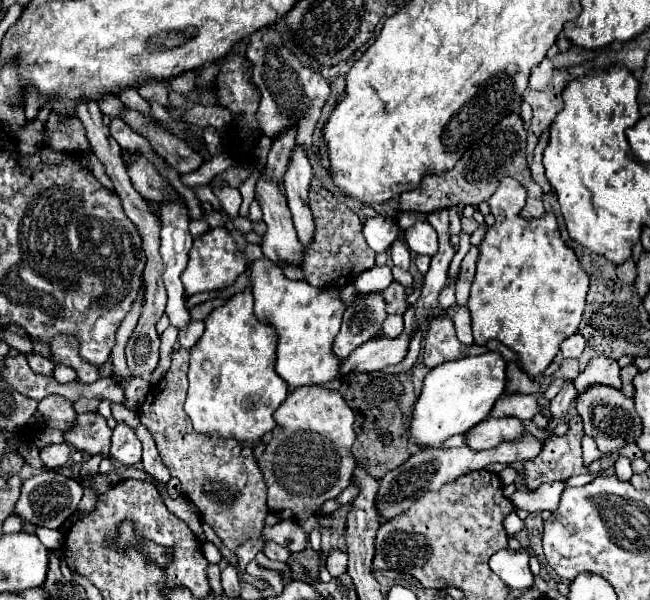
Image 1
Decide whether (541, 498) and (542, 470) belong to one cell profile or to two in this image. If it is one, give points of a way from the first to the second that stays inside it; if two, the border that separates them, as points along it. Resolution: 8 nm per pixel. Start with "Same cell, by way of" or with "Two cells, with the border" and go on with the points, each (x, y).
Two cells, with the border (528, 491), (535, 491), (537, 490), (537, 488), (539, 488), (539, 486), (542, 486), (546, 483), (565, 481)

